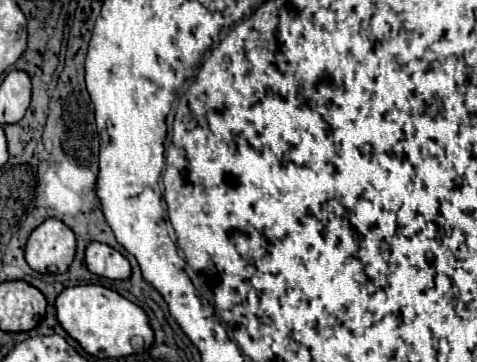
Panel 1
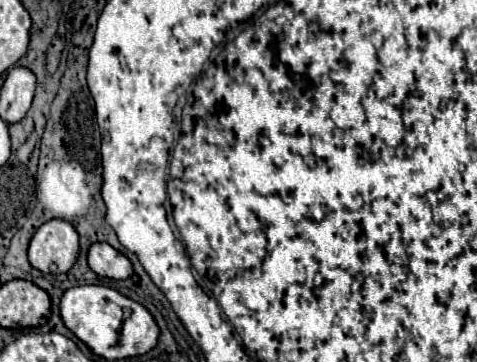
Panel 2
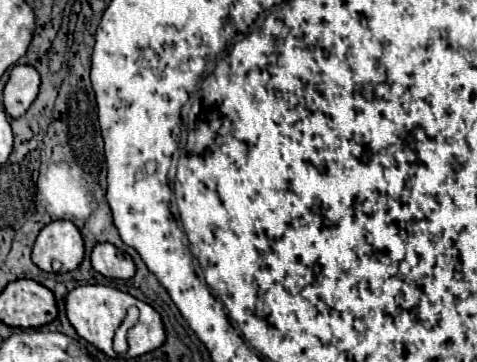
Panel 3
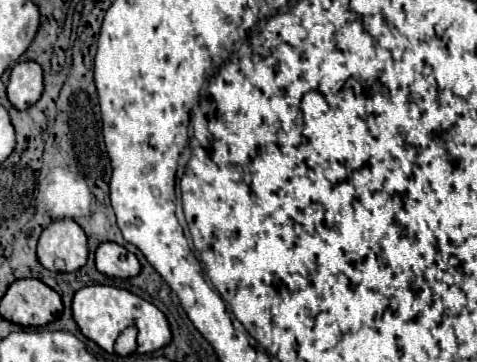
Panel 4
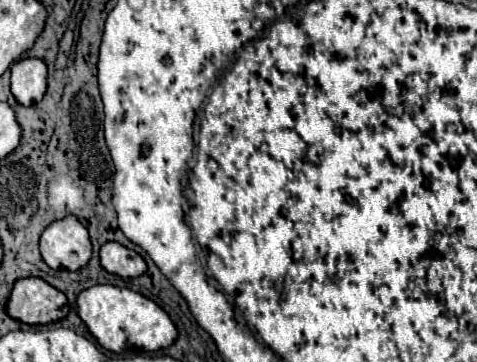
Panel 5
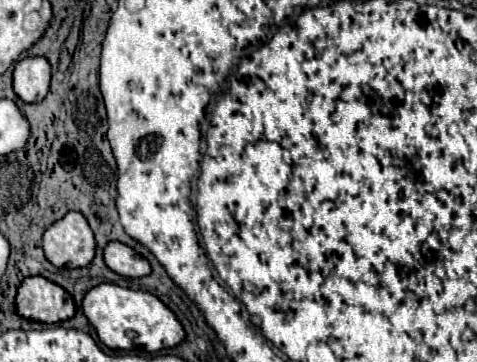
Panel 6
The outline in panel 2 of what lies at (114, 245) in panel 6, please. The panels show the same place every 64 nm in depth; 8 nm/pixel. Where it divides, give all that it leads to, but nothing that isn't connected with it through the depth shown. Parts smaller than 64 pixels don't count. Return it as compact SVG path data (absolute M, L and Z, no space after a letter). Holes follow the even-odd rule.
M96 242L90 246L88 264L96 274L106 278L124 280L132 276L132 262L124 254L120 254L116 248L104 242Z

